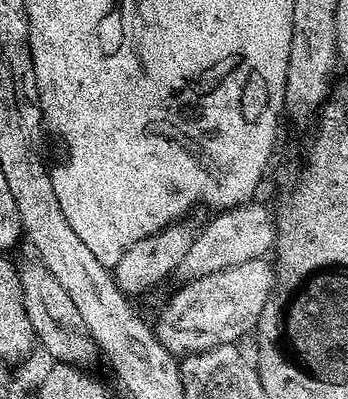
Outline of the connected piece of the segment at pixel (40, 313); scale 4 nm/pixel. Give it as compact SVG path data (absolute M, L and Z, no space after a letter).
M40 262L20 265L21 281L23 282L23 304L27 306L27 316L31 318L31 326L37 335L37 343L54 361L63 364L90 366L99 360L99 349L87 330L87 322L79 315L75 302L63 286L55 279L55 274L47 270L47 266Z

